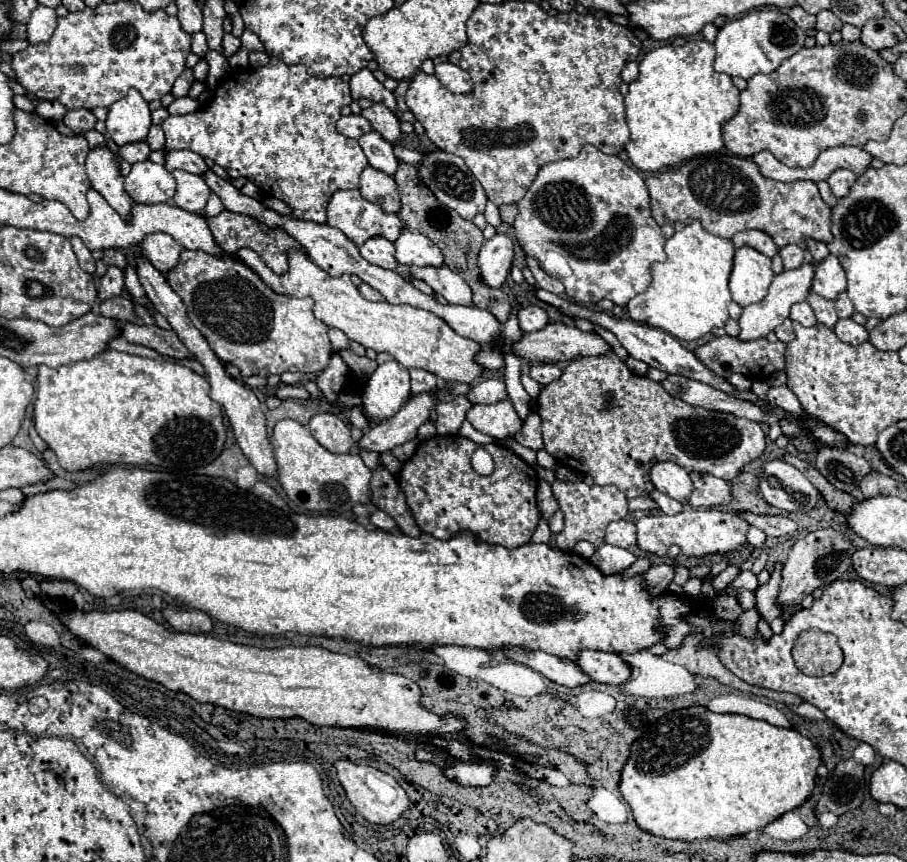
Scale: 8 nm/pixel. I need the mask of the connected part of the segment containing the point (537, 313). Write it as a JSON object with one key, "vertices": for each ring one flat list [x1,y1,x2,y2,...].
{"vertices":[[529,305,529,307,523,307,519,311,519,325,525,333,531,333,531,331,539,331,543,329,545,325,549,323,549,317,547,317,547,311,537,307,537,305]]}

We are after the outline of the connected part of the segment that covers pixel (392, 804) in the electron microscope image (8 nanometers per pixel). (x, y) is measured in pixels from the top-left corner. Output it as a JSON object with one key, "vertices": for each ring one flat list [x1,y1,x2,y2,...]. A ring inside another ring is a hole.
{"vertices":[[337,761,335,771,337,771,337,777,339,777,349,801,353,803,357,813,363,819,367,819,369,823,389,825,389,823,397,821,409,807,409,799,407,799,403,787,391,775,387,775,379,769,373,769,367,765,355,765,351,761]]}

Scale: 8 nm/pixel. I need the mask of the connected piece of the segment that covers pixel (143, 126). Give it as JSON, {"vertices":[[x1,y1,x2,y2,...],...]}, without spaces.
{"vertices":[[129,89,127,97,115,101,107,115,107,133,121,147,127,143,143,141,151,127,149,103,139,95,139,91]]}

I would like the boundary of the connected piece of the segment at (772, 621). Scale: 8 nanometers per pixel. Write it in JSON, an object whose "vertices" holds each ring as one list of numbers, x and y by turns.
{"vertices":[[775,561,773,563,773,571,771,571,771,579,755,591,757,611,771,625,773,633,779,633,783,629,783,623,785,623,783,621,783,611,775,603,775,599,779,597,779,579,783,577,781,575,781,569,783,569,783,563,781,561]]}

